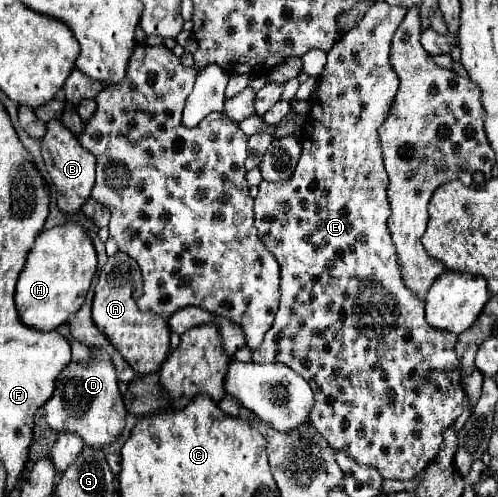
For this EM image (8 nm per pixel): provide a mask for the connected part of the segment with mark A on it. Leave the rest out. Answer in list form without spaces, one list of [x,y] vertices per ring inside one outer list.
[[[124,253],[108,257],[94,289],[92,321],[96,323],[100,333],[104,333],[108,341],[120,351],[120,355],[130,363],[130,367],[134,367],[136,373],[154,373],[162,367],[170,353],[170,327],[168,319],[152,313],[142,313],[136,307],[140,287],[142,275],[134,259]]]

